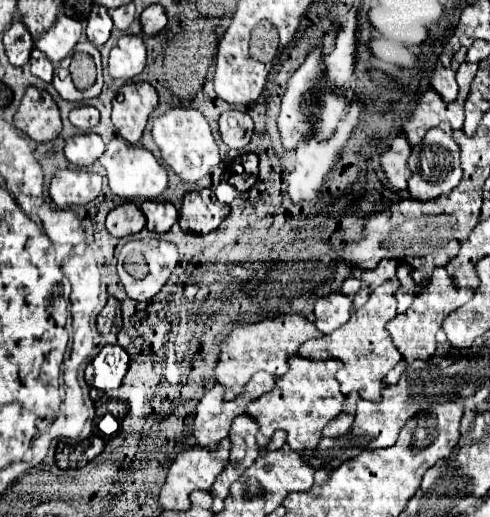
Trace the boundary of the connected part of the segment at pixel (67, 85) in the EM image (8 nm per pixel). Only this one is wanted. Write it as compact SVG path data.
M67 58L67 60L63 60L63 62L59 64L59 68L55 68L53 86L57 88L57 92L61 94L61 98L65 98L65 100L69 100L69 102L81 102L81 100L89 100L89 98L99 96L101 86L103 86L103 78L101 78L101 74L99 74L95 86L91 86L91 88L87 88L87 90L75 88L75 84L73 84L73 80L71 80L71 76L69 76L69 58Z

